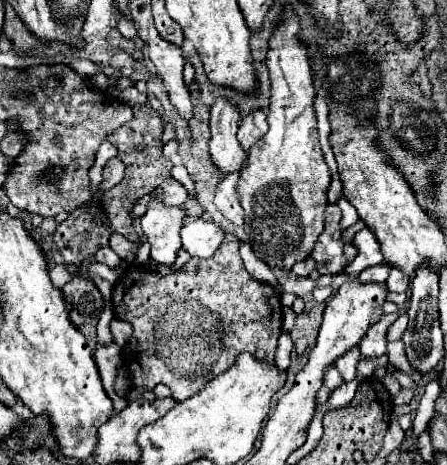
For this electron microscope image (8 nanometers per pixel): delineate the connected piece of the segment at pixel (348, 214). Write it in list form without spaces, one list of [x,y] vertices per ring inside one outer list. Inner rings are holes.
[[[344,195],[338,197],[336,205],[338,205],[340,211],[342,211],[342,221],[340,221],[340,225],[342,225],[344,229],[350,227],[350,225],[354,225],[354,223],[358,221],[358,213],[356,213],[356,209],[354,209],[350,203],[346,203],[346,197],[344,197]]]

